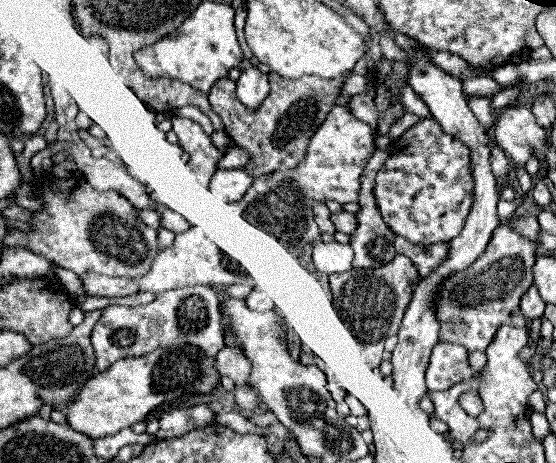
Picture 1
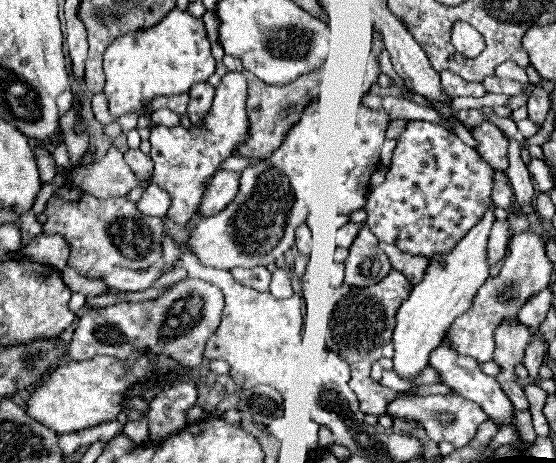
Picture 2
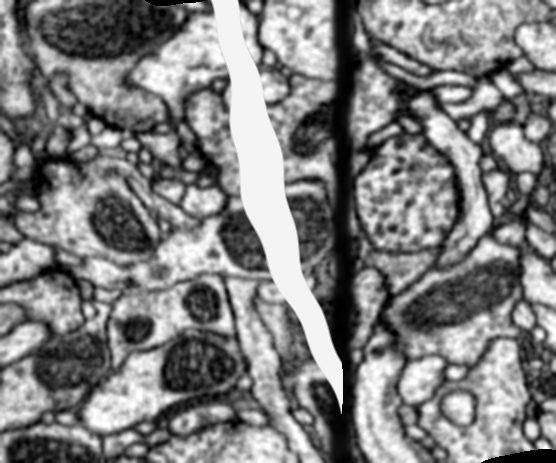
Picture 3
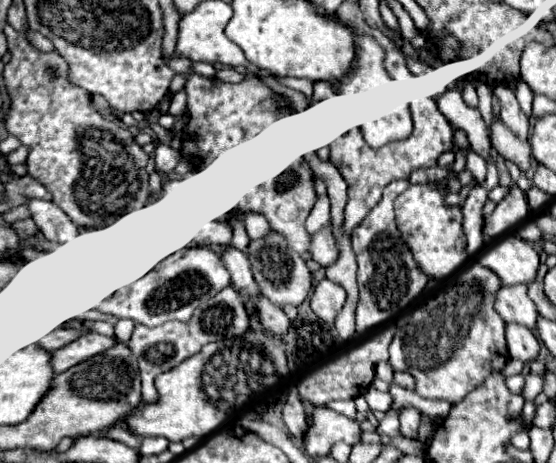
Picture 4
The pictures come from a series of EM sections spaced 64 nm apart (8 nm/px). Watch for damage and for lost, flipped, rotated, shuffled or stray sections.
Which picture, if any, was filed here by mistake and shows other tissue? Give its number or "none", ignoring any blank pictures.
none

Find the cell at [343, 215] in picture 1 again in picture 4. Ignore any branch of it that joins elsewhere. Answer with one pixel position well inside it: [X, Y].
[324, 249]

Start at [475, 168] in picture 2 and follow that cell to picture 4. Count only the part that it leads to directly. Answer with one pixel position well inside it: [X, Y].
[435, 232]

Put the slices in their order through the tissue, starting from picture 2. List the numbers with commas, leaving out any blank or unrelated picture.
2, 1, 3, 4

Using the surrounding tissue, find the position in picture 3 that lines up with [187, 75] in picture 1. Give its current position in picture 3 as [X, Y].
[165, 91]

